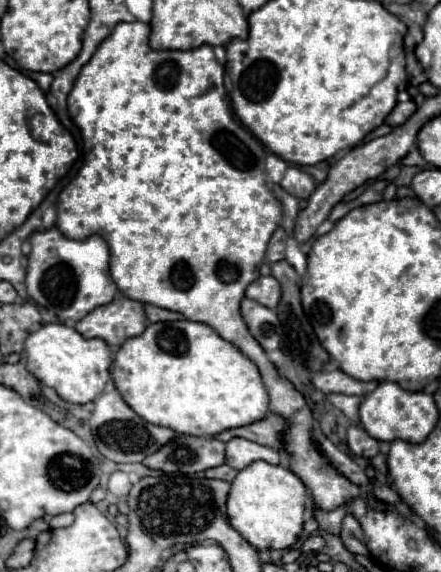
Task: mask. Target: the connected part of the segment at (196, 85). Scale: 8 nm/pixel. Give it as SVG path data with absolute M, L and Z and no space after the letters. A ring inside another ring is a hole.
M118 23L74 81L68 95L68 113L82 133L82 153L88 157L88 163L62 189L56 225L70 239L86 239L86 235L92 233L100 233L108 239L110 273L126 297L178 311L190 321L210 325L222 339L234 343L258 365L270 393L270 409L290 423L284 435L284 451L294 461L290 469L304 481L316 507L326 511L336 509L362 495L362 491L348 479L342 479L342 475L318 455L316 441L320 429L310 407L292 383L278 375L262 347L258 347L254 337L246 331L240 315L244 291L250 281L258 277L256 267L264 261L266 245L282 221L282 209L266 189L264 173L256 169L264 167L266 153L246 133L248 129L234 119L226 103L224 67L216 61L214 49L202 45L190 51L156 51L148 45L148 35L148 23ZM92 209L96 219L88 221L86 211Z

